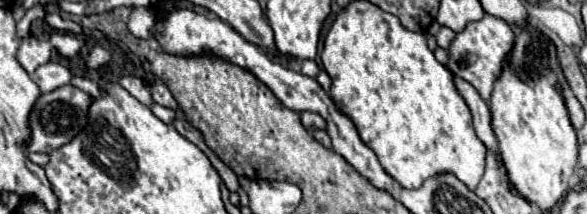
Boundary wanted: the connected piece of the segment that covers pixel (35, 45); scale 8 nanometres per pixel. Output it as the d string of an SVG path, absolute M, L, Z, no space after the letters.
M25 37L21 39L21 47L17 51L17 61L23 65L23 69L31 75L39 65L49 63L51 57L51 45L49 41L41 41L37 37Z

